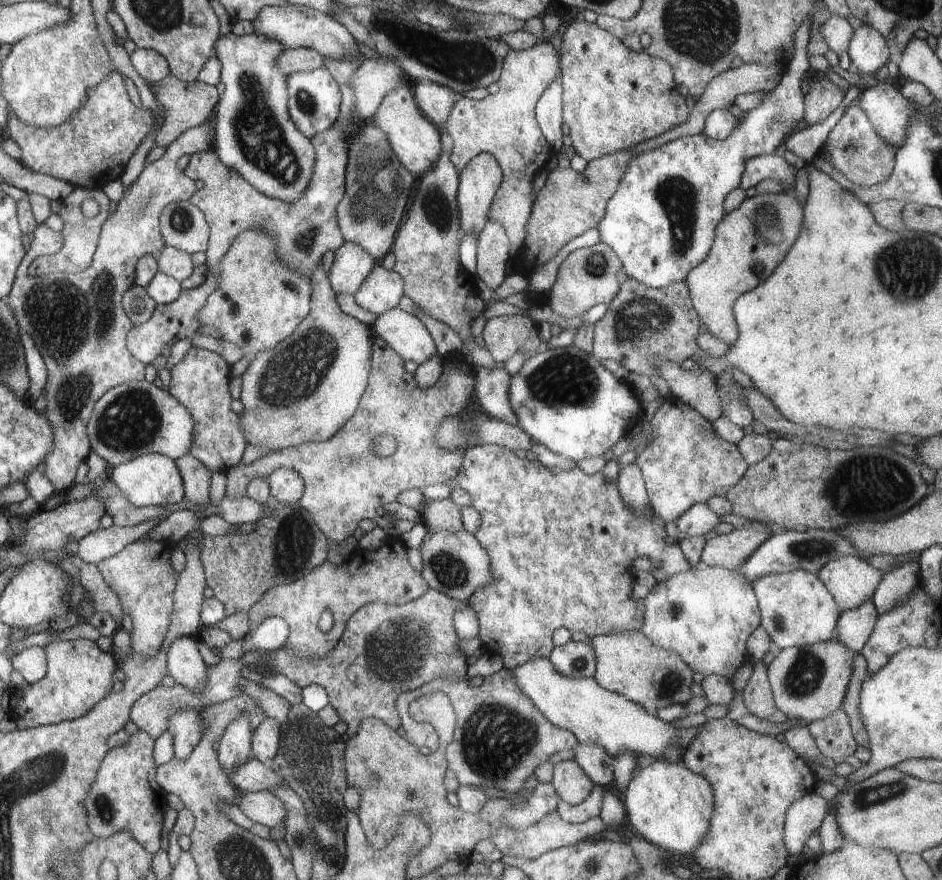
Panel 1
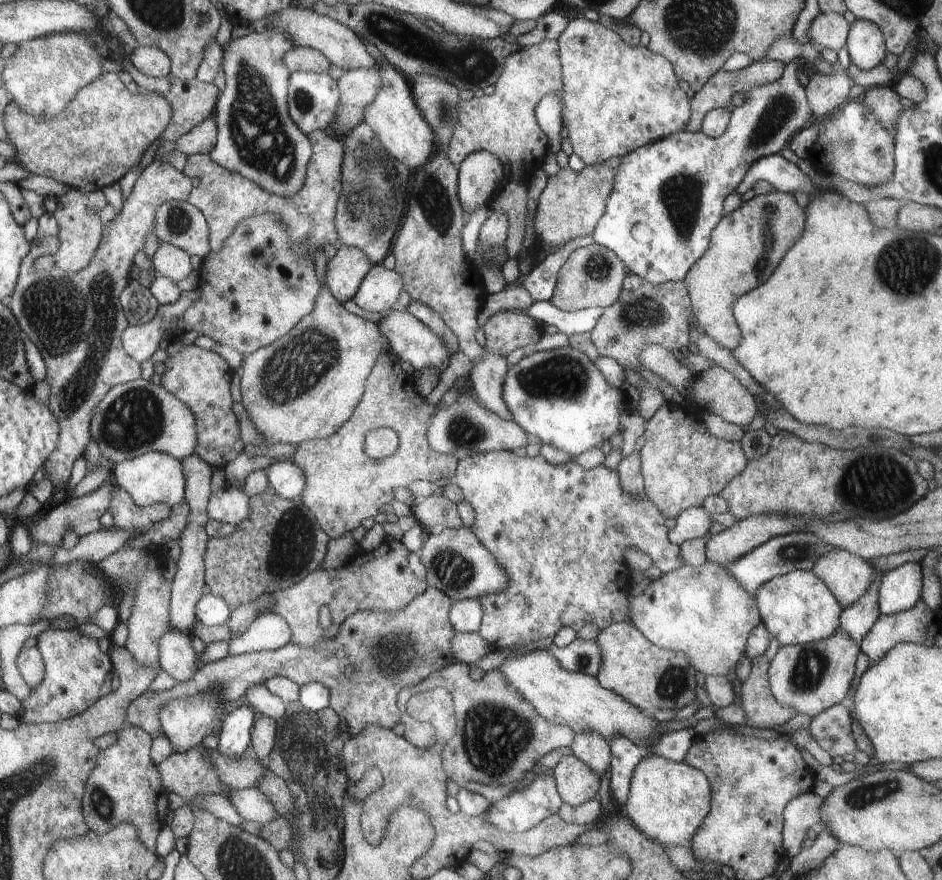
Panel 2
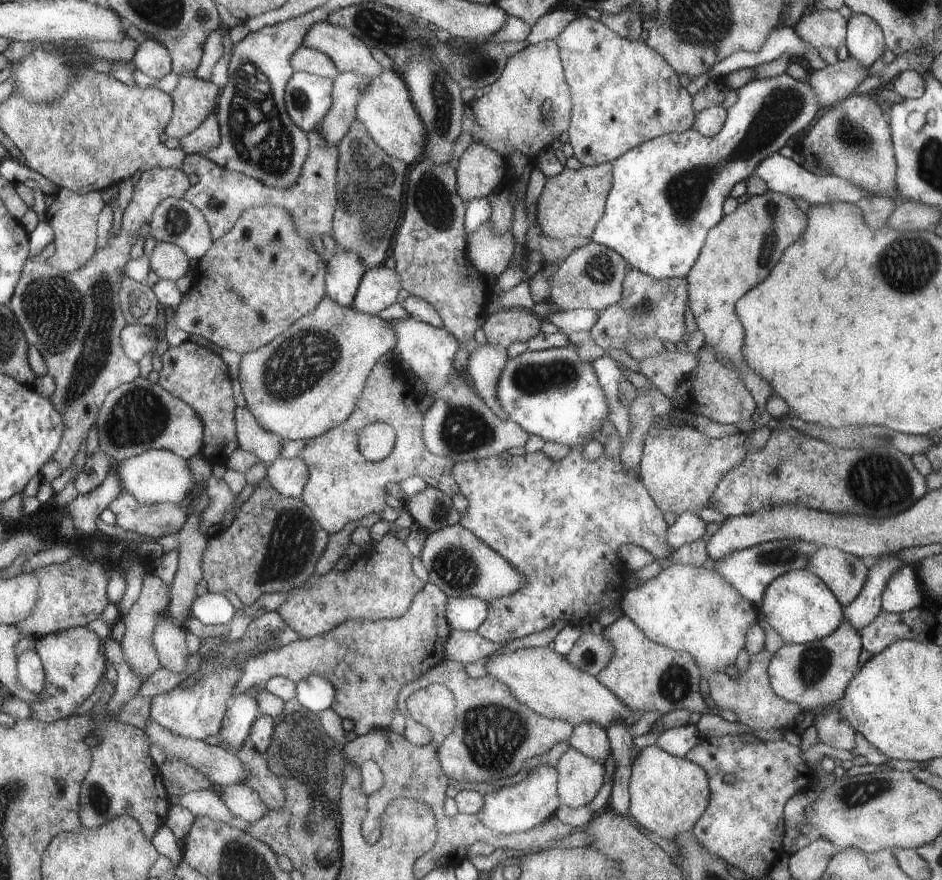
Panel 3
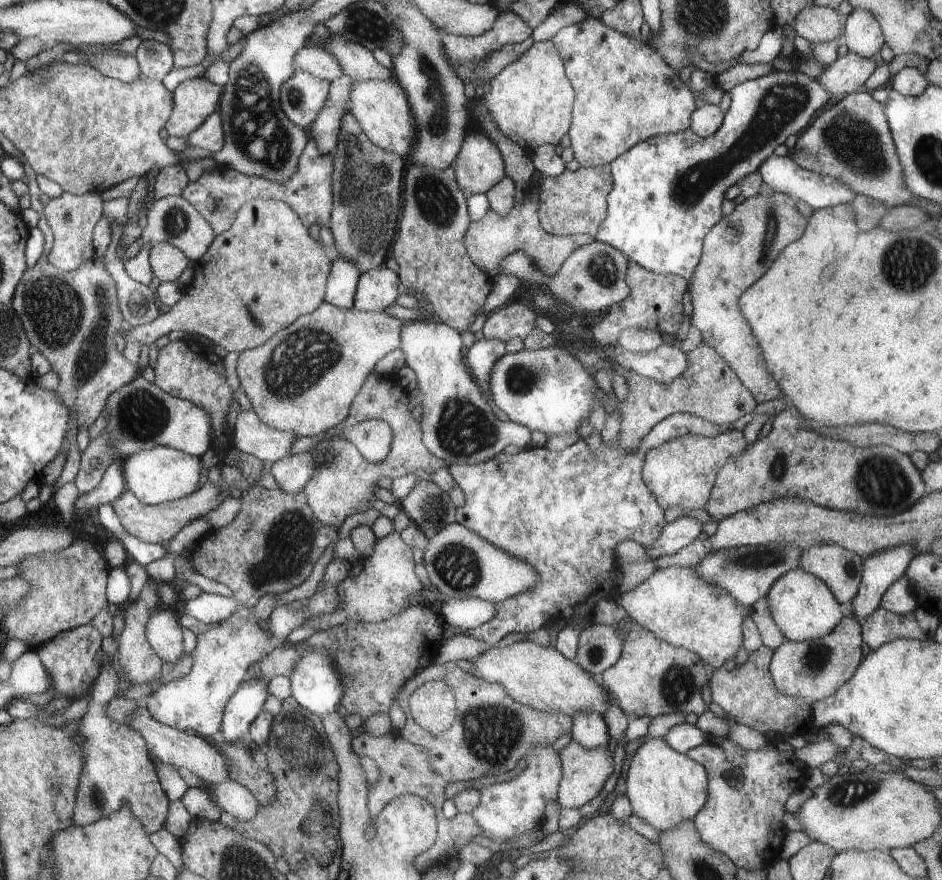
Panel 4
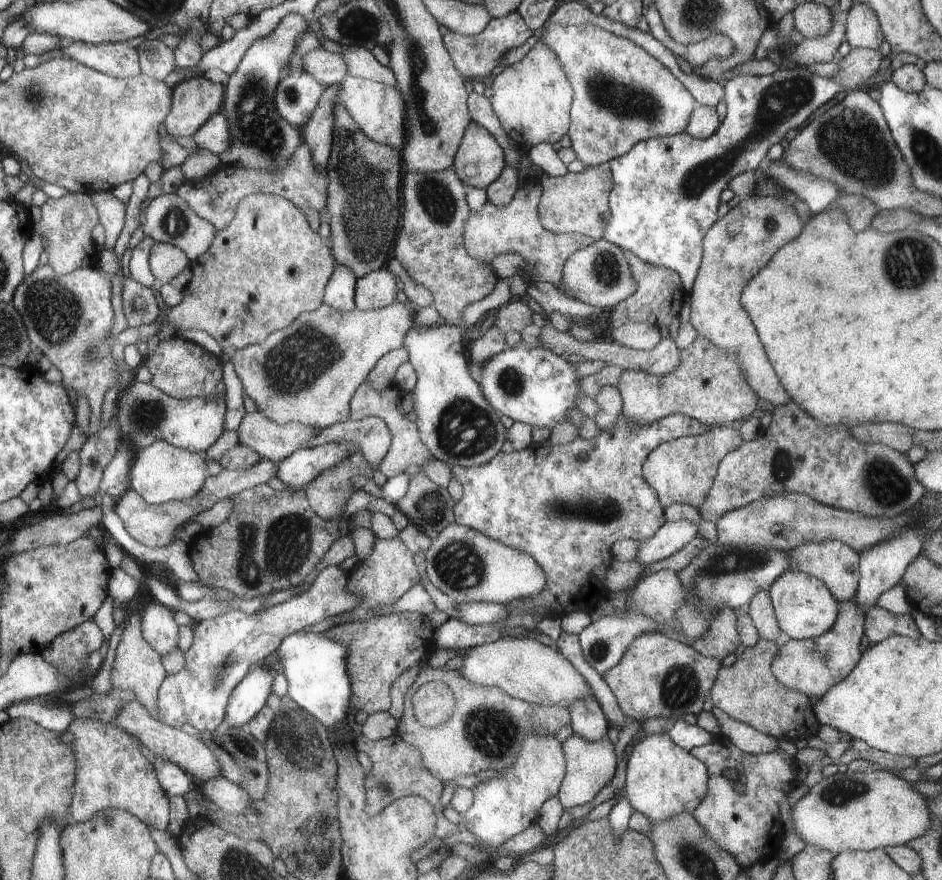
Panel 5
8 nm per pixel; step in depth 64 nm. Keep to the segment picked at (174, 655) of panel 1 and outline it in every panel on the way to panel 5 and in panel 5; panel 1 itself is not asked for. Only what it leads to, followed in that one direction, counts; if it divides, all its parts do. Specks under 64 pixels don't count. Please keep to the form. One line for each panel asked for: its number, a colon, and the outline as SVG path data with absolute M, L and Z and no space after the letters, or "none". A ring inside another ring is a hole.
2: M171 626L159 636L159 668L165 670L173 680L187 682L195 674L195 650L191 646L191 636L173 630Z
3: M167 612L159 614L151 628L151 646L155 646L163 668L171 672L183 670L185 658L189 656L185 644L185 630L181 626L175 626L173 618Z
4: M157 606L145 626L145 636L155 654L165 662L177 662L183 650L183 628L169 606Z
5: M147 602L141 610L141 630L143 638L151 648L155 648L157 654L171 652L177 648L177 636L179 626L171 618L173 610L159 602Z

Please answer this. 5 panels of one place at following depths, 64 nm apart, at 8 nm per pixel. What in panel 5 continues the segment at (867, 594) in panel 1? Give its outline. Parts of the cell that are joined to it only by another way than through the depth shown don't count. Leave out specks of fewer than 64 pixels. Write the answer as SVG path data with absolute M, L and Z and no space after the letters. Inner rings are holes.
M825 540L821 544L805 542L805 544L799 544L797 548L789 550L787 558L789 558L789 566L787 566L789 572L809 574L813 578L819 578L829 588L831 596L839 604L849 602L855 596L857 584L859 584L859 554L851 546L837 542L837 540Z

